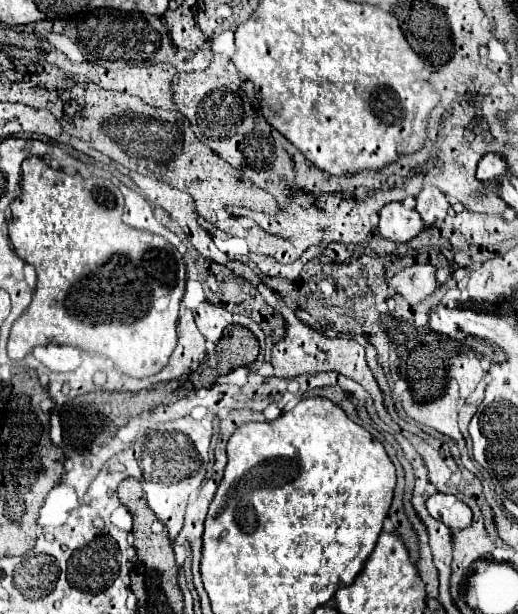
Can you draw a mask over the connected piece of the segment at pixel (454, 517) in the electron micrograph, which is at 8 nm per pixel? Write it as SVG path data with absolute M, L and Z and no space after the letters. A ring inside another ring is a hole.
M435 493L427 499L427 511L431 517L445 523L451 531L461 531L473 523L471 509L453 495Z

